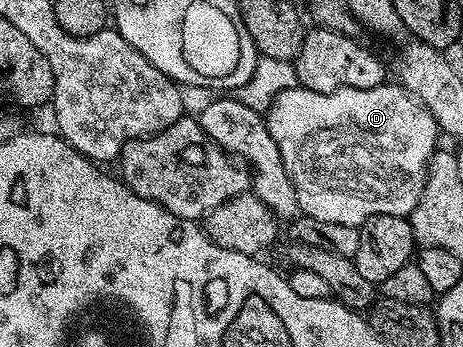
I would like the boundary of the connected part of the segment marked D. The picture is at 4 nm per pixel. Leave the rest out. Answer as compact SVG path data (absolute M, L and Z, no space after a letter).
M384 84L368 90L354 90L346 86L328 94L302 88L286 90L271 101L271 105L265 111L265 121L269 136L273 138L273 144L277 144L277 152L281 152L285 172L289 172L289 180L293 180L293 188L297 192L300 211L308 218L325 220L329 224L349 224L358 227L373 216L381 216L382 214L388 214L389 216L410 215L411 209L419 202L419 197L423 191L423 183L427 181L427 165L431 155L437 149L435 141L441 138L441 131L435 123L435 118L408 90L403 89L398 84L392 84L392 86Z

